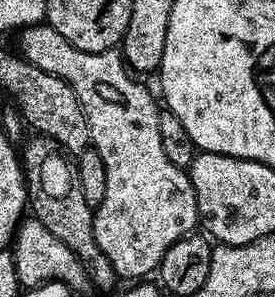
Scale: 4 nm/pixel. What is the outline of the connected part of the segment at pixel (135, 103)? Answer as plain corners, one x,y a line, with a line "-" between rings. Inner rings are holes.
48,23
26,25
20,30
19,37
20,56
29,64
63,79
75,91
85,118
89,120
92,148
99,151
107,167
107,195
103,195
103,203
96,206
93,215
95,243
99,243
103,255
107,255
118,278
148,278
152,269
153,272
160,270
163,255
167,255
167,247
179,243
179,239
189,236
199,225
197,200
188,172
175,167
175,163
171,163
171,159
167,159
163,152
163,143
159,139
159,115
162,110
158,98
153,98
148,87
137,82
140,80
127,68
120,52
79,51
79,47
67,43
67,39
63,39
63,35
59,35
59,31
52,29

